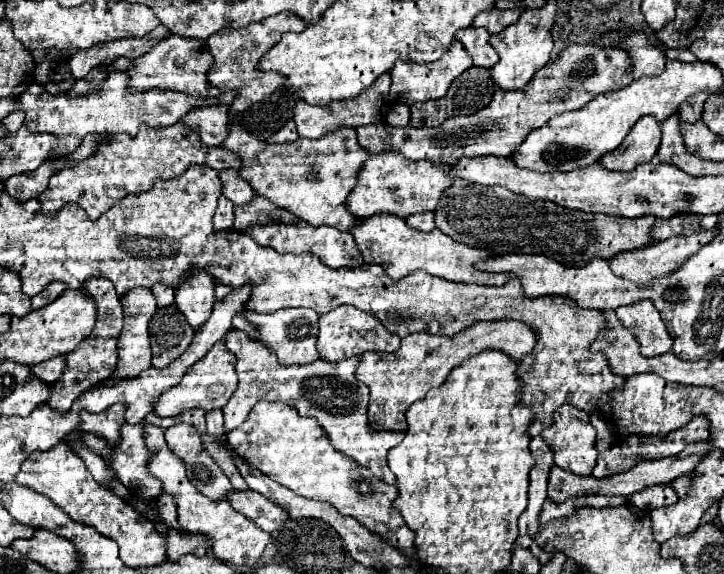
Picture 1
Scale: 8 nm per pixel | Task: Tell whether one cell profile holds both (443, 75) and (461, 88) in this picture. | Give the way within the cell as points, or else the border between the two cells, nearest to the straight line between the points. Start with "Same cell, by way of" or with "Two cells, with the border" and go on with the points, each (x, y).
Two cells, with the border (410, 107), (414, 103), (425, 103), (426, 101), (445, 97), (454, 79), (457, 79), (462, 73), (465, 73), (473, 66)

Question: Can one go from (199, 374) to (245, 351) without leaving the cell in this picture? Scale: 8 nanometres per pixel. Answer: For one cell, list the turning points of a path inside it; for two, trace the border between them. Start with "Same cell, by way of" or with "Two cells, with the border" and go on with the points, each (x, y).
Two cells, with the border (222, 340), (223, 346), (226, 346), (226, 349), (235, 355), (235, 370), (239, 379), (234, 394), (230, 397), (228, 403), (222, 407), (222, 410)

